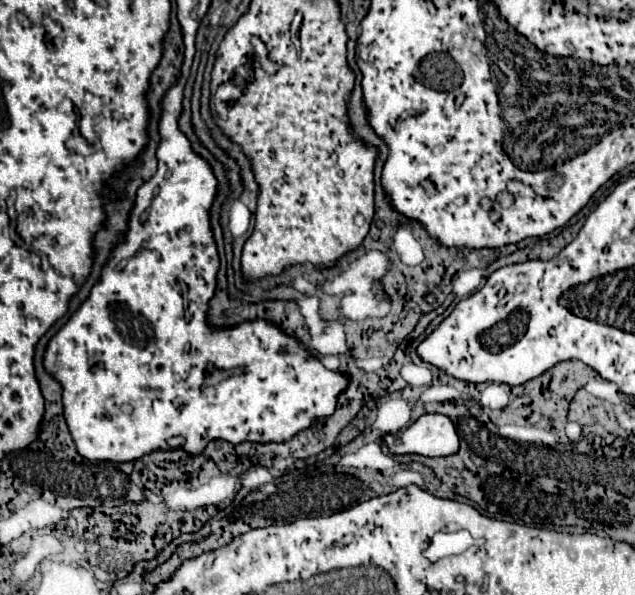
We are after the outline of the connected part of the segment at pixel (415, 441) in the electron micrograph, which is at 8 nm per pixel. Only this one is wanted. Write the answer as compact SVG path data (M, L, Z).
M423 414L405 428L395 442L381 438L391 454L451 456L459 450L459 436L451 420L443 414Z

